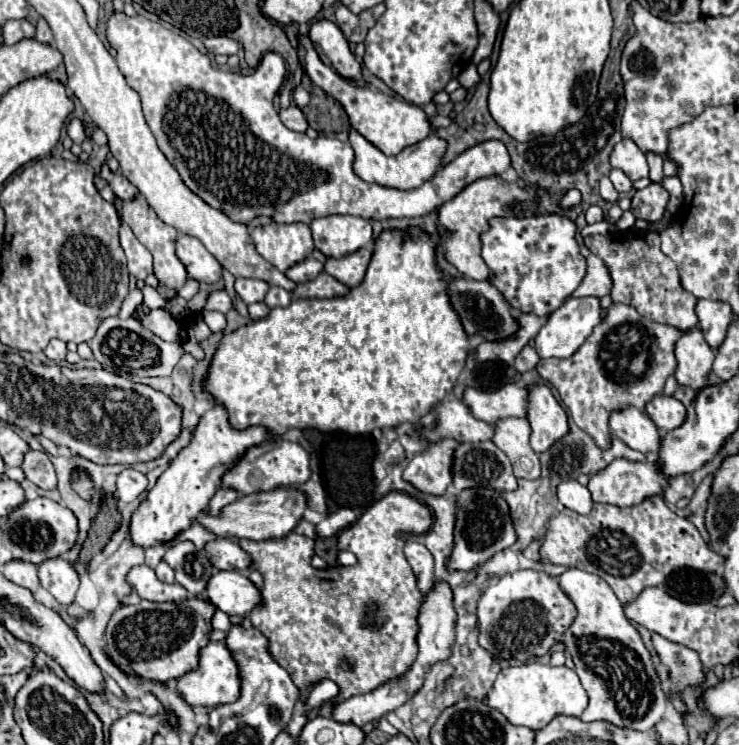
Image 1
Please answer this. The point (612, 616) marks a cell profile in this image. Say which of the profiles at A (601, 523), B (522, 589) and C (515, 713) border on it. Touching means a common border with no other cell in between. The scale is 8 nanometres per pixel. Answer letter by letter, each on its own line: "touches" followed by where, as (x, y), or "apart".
A: touches (600, 578)
B: touches (571, 601)
C: touches (583, 689)

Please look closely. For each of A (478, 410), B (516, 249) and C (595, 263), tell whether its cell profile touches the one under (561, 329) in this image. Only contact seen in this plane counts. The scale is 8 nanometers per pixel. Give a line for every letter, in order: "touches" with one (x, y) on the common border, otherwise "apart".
A: apart
B: touches (559, 306)
C: touches (585, 296)

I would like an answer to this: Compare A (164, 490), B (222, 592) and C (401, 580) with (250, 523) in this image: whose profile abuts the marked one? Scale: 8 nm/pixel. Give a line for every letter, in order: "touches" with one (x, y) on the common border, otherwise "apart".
A: touches (198, 513)
B: apart
C: touches (265, 539)

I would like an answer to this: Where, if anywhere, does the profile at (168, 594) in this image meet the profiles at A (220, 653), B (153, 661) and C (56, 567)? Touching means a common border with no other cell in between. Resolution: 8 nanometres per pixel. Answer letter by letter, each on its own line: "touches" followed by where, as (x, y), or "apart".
A: apart
B: touches (163, 601)
C: apart

